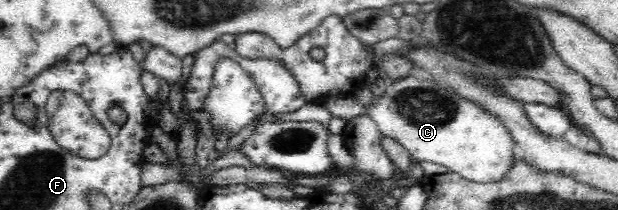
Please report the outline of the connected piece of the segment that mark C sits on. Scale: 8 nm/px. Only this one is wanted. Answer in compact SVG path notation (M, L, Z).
M409 75L402 79L389 82L385 92L371 99L356 99L353 94L337 93L322 95L314 101L331 112L333 118L351 120L355 116L367 114L372 118L383 136L394 138L409 151L410 156L419 163L431 162L449 169L449 172L459 174L463 180L475 183L497 183L501 181L514 166L516 141L511 131L504 125L503 119L497 118L491 111L485 110L480 103L461 97L449 85L443 85L432 80L419 80Z

